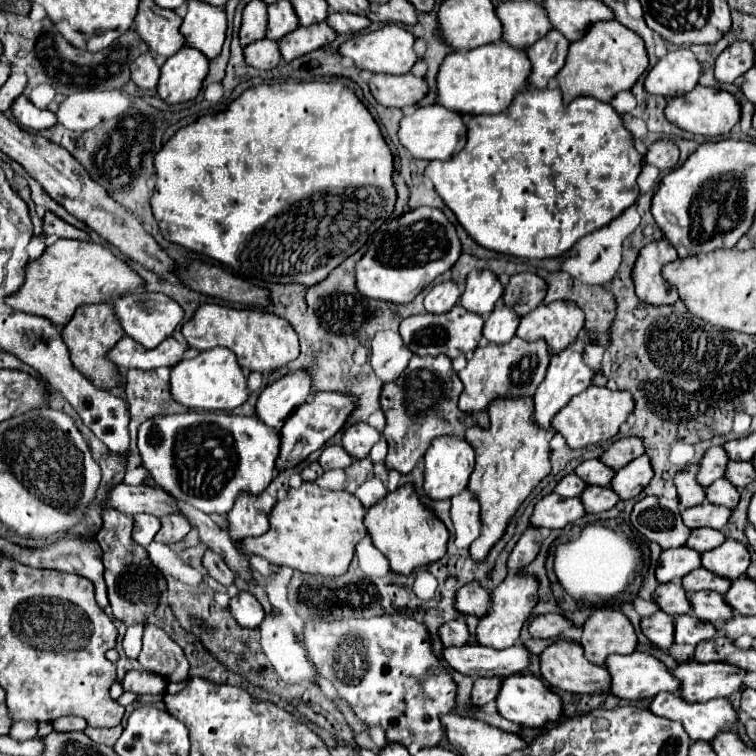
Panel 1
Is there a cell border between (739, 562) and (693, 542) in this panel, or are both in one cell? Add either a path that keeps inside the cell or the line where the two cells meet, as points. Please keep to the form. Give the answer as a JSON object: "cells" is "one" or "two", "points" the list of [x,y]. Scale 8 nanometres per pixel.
{"cells":"two","points":[[702,553],[708,552],[709,550],[714,550],[715,548],[717,548],[717,546],[721,546],[721,544],[724,544],[728,540],[728,538]]}

